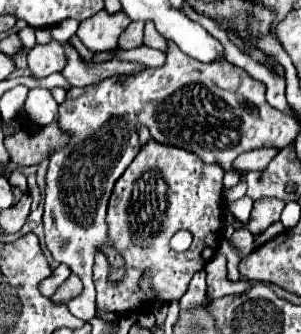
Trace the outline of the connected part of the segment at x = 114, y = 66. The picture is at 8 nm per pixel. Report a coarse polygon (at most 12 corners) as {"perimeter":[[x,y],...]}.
{"perimeter":[[64,43],[62,75],[74,87],[112,75],[136,73],[142,63],[92,63]]}

